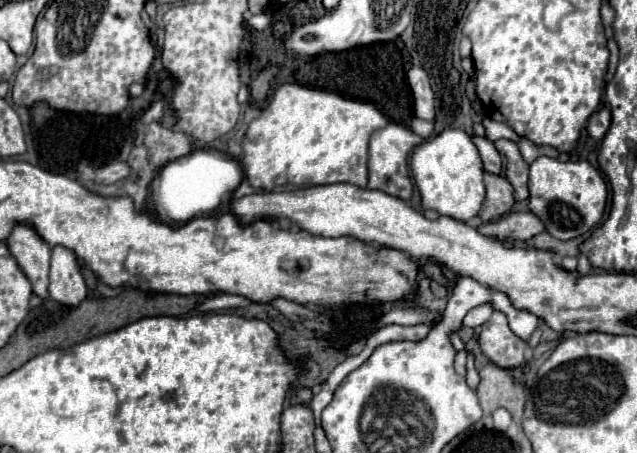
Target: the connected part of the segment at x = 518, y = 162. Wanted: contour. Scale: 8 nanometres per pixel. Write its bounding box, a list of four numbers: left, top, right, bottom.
[494,140,528,200]

